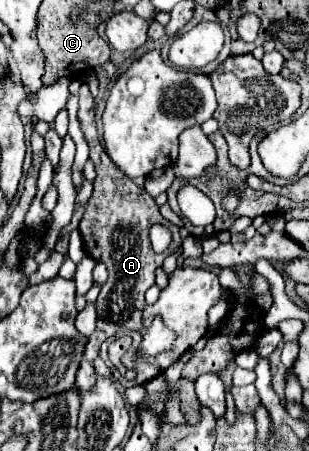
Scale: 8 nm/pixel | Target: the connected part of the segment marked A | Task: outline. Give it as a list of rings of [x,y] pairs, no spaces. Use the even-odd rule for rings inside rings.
[[[83,82],[79,88],[79,122],[81,122],[83,134],[89,142],[97,180],[101,180],[101,184],[95,184],[91,210],[87,210],[83,214],[83,218],[79,222],[79,232],[81,232],[87,256],[91,256],[95,262],[105,264],[107,272],[109,272],[109,278],[103,284],[103,288],[95,300],[97,328],[85,344],[85,360],[89,360],[89,362],[93,362],[99,356],[101,342],[107,340],[109,336],[115,336],[117,332],[121,332],[121,328],[131,328],[131,326],[143,328],[141,314],[145,308],[145,292],[151,284],[155,284],[157,266],[161,266],[163,260],[181,244],[179,228],[173,226],[171,222],[167,222],[159,214],[155,200],[145,192],[145,188],[137,186],[131,178],[119,174],[115,170],[115,166],[111,164],[111,160],[105,154],[105,150],[99,142],[99,136],[97,136],[93,106],[95,106],[95,100],[89,94],[89,86]],[[153,224],[161,224],[161,226],[169,228],[173,234],[173,242],[171,242],[169,250],[165,250],[161,254],[157,254],[149,242],[149,228]]]

